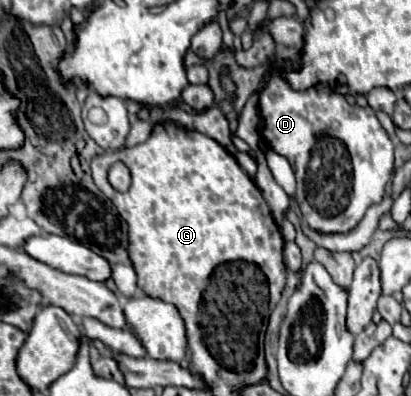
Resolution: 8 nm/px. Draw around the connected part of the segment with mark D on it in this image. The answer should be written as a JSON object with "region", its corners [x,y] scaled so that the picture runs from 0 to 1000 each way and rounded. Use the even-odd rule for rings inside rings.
{"region":[[[679,177],[659,192],[650,217],[630,237],[635,273],[635,343],[659,364],[659,374],[693,394],[718,429],[723,485],[718,505],[727,530],[752,566],[757,581],[776,591],[835,591],[859,581],[893,525],[927,510],[937,490],[937,465],[956,434],[956,359],[942,343],[937,323],[922,313],[912,283],[893,273],[854,268],[839,242],[815,237],[796,212],[766,217],[742,232],[718,232],[708,217],[679,192]]]}

